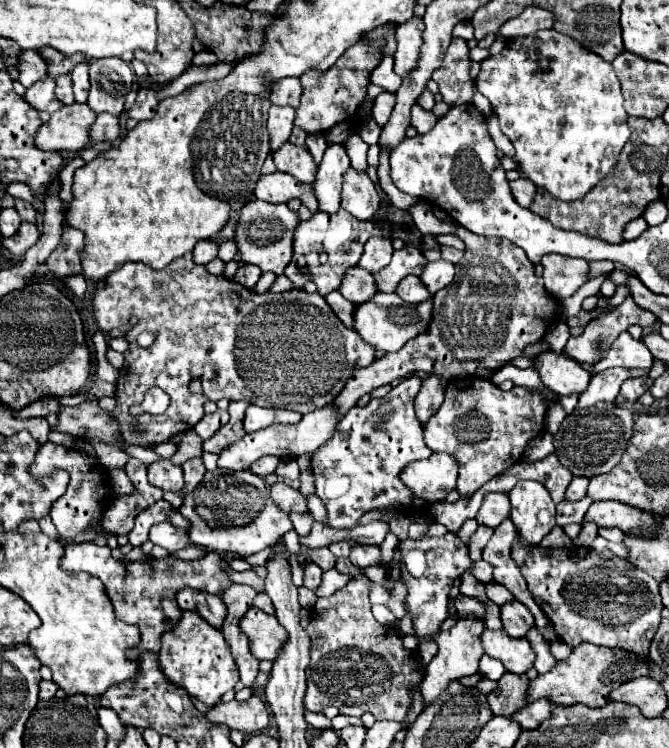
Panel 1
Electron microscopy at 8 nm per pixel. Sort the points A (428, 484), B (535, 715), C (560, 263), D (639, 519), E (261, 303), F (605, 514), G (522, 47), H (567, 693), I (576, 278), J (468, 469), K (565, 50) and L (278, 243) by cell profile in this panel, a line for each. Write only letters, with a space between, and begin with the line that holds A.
A
B
C I
D F
E
G K
H
J
L

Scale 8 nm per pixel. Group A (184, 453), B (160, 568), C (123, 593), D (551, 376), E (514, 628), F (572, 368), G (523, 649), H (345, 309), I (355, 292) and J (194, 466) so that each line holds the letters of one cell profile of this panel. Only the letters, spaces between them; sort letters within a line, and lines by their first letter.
A
B C
D F
E
G
H
I
J

